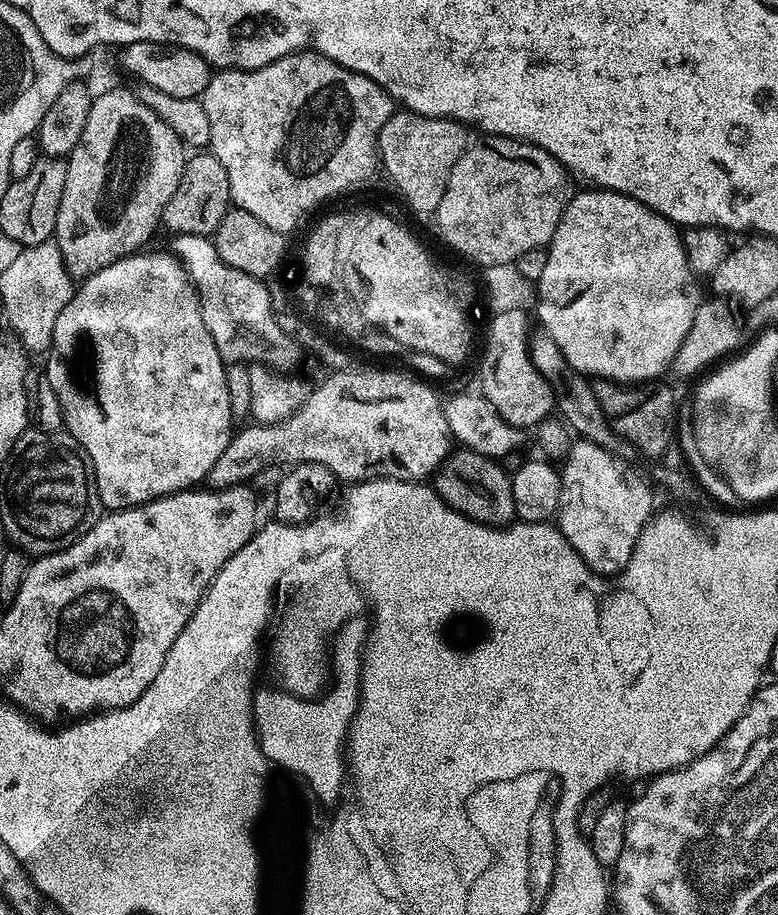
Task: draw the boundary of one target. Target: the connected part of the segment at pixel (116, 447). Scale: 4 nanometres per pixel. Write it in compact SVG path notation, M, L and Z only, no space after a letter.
M160 252L123 256L118 262L98 270L83 281L84 284L75 289L70 302L66 303L58 320L54 323L52 347L46 353L48 374L46 381L53 386L56 396L56 407L60 409L63 427L68 435L74 437L86 450L96 475L96 489L101 505L108 510L133 508L160 496L168 496L171 492L192 490L201 482L207 481L208 471L218 462L222 450L232 441L234 435L234 417L230 408L230 396L227 393L226 362L220 357L214 338L210 338L210 330L206 330L206 322L202 322L200 299L196 287L188 277L188 271L179 260L171 254L163 256Z

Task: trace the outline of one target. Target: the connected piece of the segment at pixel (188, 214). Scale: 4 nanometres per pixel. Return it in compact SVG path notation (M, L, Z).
M200 150L185 159L182 182L178 182L178 190L174 190L170 202L166 202L166 210L162 210L162 224L165 229L169 228L169 233L178 236L194 234L211 237L231 207L230 178L226 178L226 166L222 166L211 151Z

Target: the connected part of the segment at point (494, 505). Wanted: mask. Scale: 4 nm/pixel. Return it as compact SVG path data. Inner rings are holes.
M468 448L449 451L434 473L434 487L448 507L460 512L467 520L507 526L513 523L516 516L511 475L493 457L471 452Z

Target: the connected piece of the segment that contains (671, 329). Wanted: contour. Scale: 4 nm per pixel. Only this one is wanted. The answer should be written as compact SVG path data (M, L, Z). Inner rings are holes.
M584 190L569 199L566 210L558 222L558 226L552 235L552 241L547 246L548 257L546 267L542 270L542 278L538 282L540 288L540 301L536 304L536 312L540 315L539 327L550 334L554 342L558 342L558 350L566 354L566 362L574 366L589 378L602 380L616 380L620 384L639 384L652 382L663 372L667 373L672 367L674 354L678 354L678 346L682 346L682 338L690 334L690 322L694 322L694 314L702 302L700 288L696 285L698 276L687 265L686 250L683 249L681 229L671 224L662 214L650 210L642 202L638 202L629 196L623 196L617 192L603 190Z

